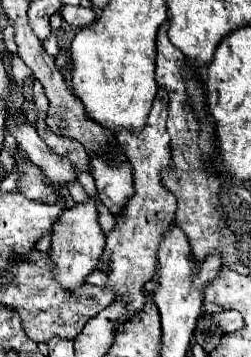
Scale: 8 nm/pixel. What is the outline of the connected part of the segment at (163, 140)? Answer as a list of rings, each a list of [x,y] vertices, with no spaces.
[[[158,89],[158,95],[154,99],[152,111],[148,115],[148,123],[142,131],[122,131],[116,135],[120,149],[128,157],[132,171],[134,171],[134,195],[130,197],[128,205],[124,207],[122,215],[116,217],[116,225],[112,233],[106,239],[104,253],[98,261],[98,267],[94,273],[86,277],[84,283],[110,289],[116,295],[116,301],[126,303],[128,313],[122,315],[118,321],[130,319],[134,313],[138,313],[144,305],[144,283],[150,281],[156,273],[158,265],[158,247],[170,225],[174,223],[174,211],[176,211],[176,199],[162,187],[160,183],[160,171],[170,167],[170,137],[166,133],[166,93]]]

